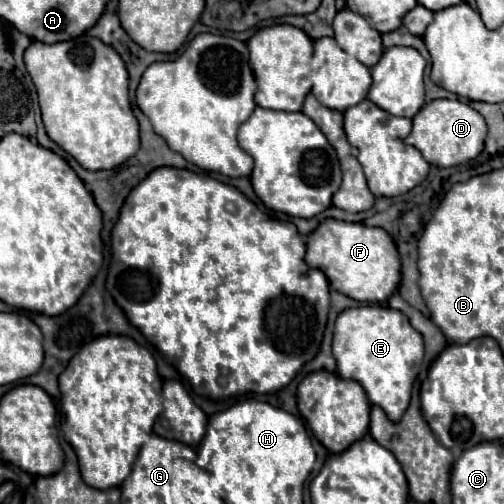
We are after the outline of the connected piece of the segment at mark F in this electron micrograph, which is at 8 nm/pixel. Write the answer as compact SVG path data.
M326 219L320 223L320 227L310 233L306 237L306 257L304 261L312 267L312 269L320 269L328 281L330 287L354 301L366 301L366 303L380 303L386 305L390 295L396 293L400 279L402 279L402 263L400 263L400 255L398 249L392 241L392 237L380 229L380 227L366 227L362 223L346 223L346 221L336 221L336 219Z

